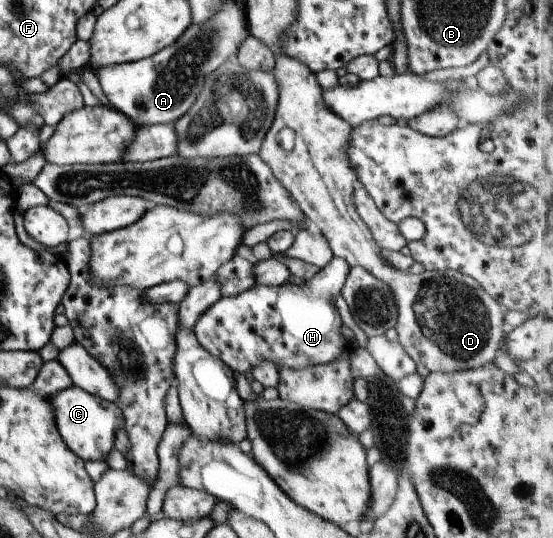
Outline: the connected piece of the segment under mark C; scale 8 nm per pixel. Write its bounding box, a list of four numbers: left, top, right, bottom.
[49,385,125,462]

